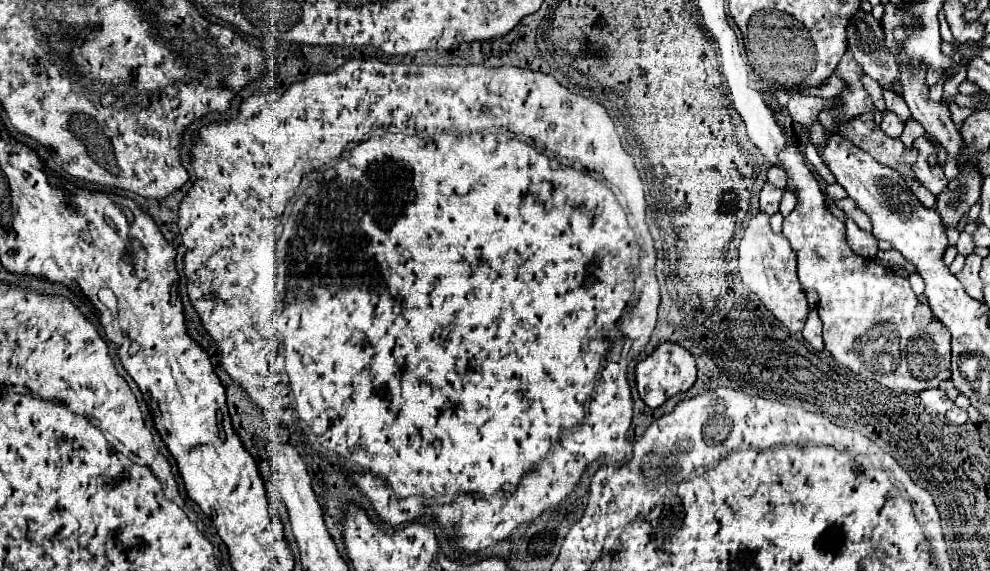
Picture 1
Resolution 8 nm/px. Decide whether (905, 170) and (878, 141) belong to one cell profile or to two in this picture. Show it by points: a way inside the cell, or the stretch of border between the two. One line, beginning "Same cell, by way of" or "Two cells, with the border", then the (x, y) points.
Same cell, by way of (873, 145)

